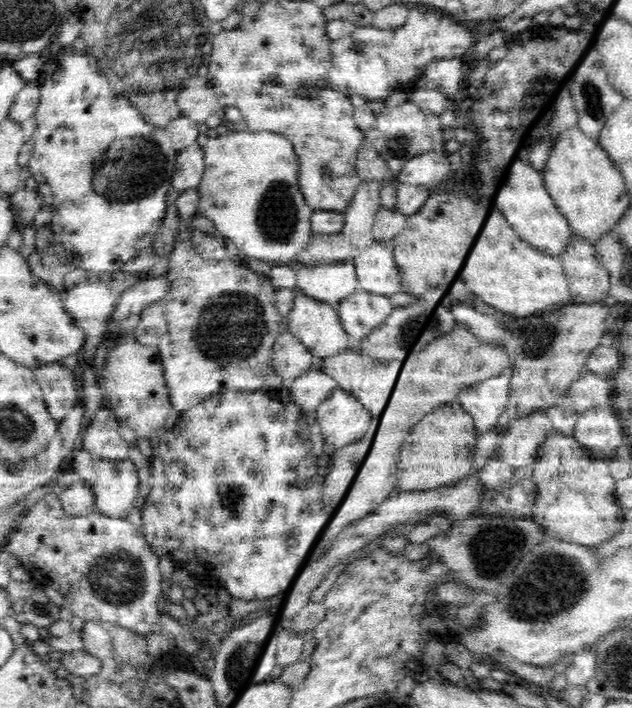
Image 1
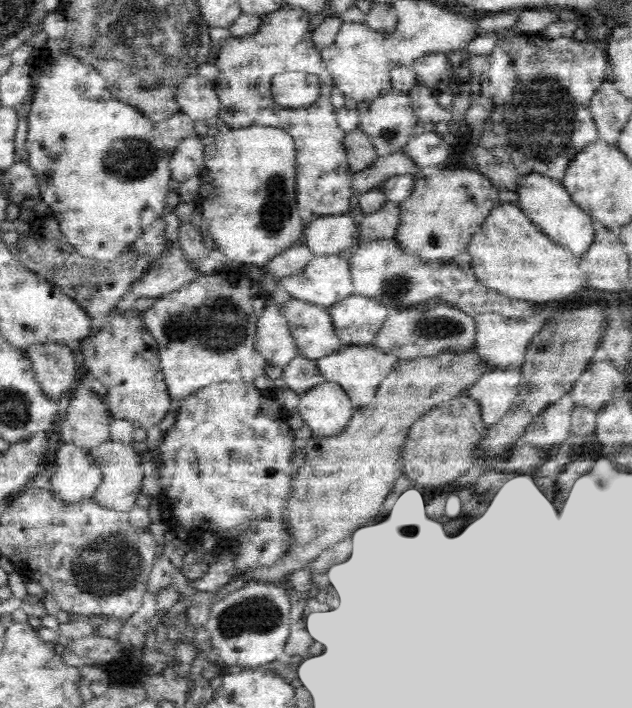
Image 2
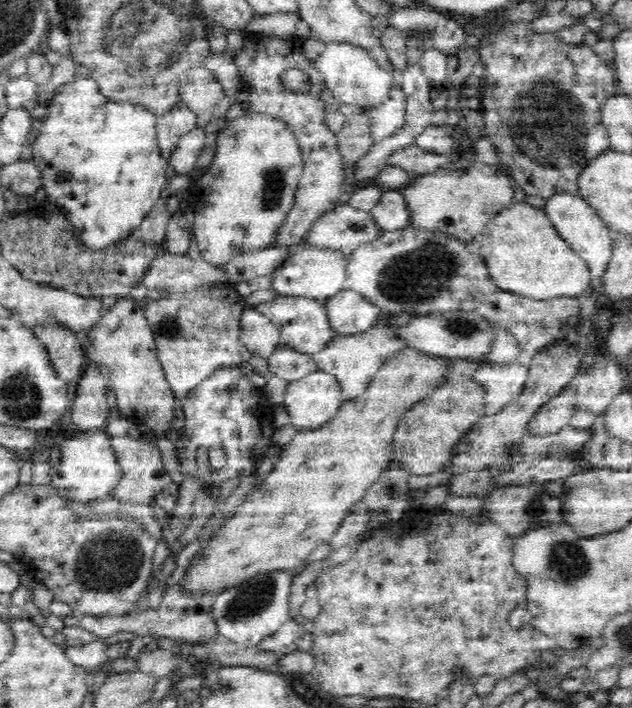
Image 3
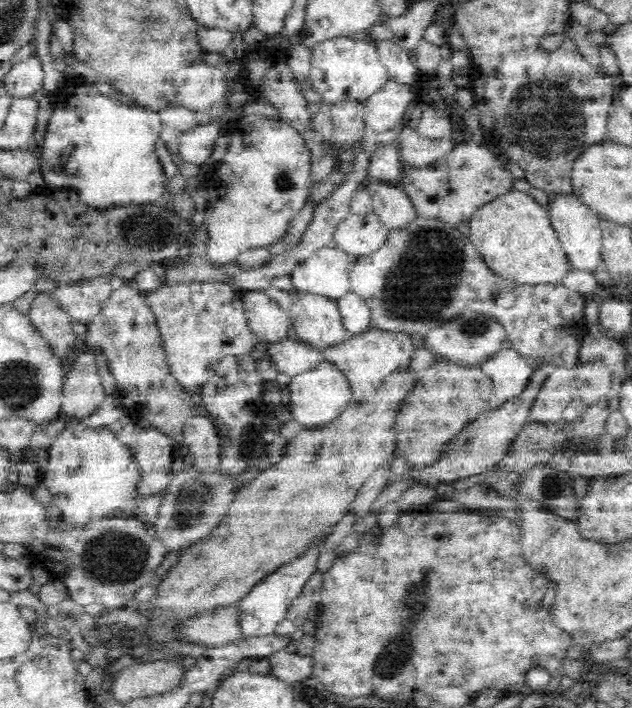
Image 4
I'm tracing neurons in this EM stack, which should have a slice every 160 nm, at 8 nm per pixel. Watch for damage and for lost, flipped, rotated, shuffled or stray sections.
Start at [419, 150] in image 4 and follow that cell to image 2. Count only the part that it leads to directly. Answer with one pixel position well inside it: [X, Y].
[397, 163]

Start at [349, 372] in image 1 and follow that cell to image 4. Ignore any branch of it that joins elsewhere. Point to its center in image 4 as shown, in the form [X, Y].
[370, 356]

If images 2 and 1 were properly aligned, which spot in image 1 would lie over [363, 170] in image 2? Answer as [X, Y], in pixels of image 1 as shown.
[371, 169]

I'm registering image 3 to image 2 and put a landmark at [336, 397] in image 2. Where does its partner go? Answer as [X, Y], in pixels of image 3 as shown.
[327, 394]

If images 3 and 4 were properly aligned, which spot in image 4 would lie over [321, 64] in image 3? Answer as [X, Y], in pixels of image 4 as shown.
[318, 62]

